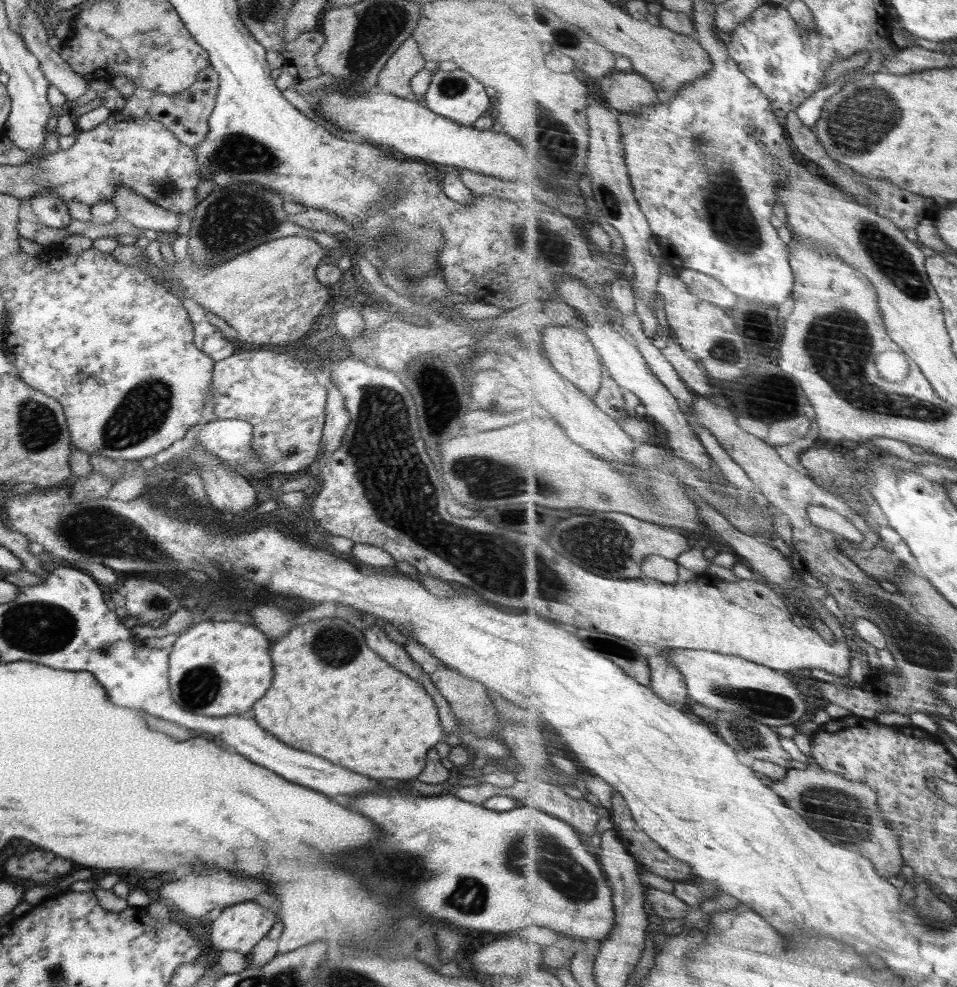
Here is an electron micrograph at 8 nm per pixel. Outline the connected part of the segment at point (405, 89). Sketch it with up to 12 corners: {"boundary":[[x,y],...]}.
{"boundary":[[414,36],[406,39],[377,76],[377,86],[412,98],[411,78],[424,69]]}

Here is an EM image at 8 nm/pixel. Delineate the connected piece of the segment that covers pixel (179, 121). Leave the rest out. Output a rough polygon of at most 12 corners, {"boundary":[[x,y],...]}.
{"boundary":[[209,65],[182,92],[136,88],[123,116],[161,122],[202,144],[219,74]]}

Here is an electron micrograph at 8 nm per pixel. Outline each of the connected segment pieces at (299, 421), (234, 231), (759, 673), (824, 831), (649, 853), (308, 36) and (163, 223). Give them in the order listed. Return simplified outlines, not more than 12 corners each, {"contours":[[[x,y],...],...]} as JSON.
{"contours":[[[298,359],[213,366],[214,412],[246,421],[267,474],[322,455],[328,390]],[[253,182],[193,208],[187,246],[209,269],[282,237],[312,238]],[[667,648],[690,695],[774,728],[808,712],[784,671]],[[820,764],[772,788],[827,840],[900,876],[903,847],[869,784]],[[620,791],[616,832],[636,861],[673,882],[696,877],[643,830]],[[304,32],[282,48],[297,81],[321,74],[316,54],[325,36]],[[118,187],[111,202],[120,219],[176,235],[179,216]]]}

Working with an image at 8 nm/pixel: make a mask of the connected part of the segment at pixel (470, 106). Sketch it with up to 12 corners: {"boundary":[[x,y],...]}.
{"boundary":[[438,69],[424,100],[432,112],[474,126],[494,101],[471,74]]}

